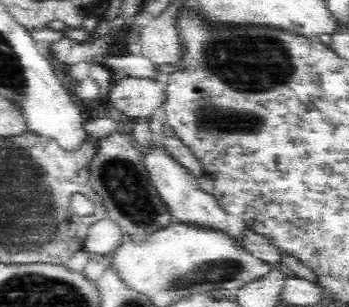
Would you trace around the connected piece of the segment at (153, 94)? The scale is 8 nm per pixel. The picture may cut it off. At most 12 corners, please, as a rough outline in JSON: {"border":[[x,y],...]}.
{"border":[[126,77],[109,102],[136,120],[162,115],[167,84]]}

